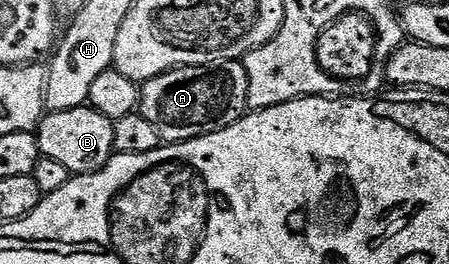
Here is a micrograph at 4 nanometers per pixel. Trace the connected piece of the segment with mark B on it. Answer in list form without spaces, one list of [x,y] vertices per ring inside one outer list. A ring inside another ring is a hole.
[[[89,104],[71,110],[52,110],[38,123],[36,131],[38,147],[42,157],[51,158],[57,160],[60,164],[64,164],[64,168],[68,168],[71,175],[95,174],[97,170],[103,170],[116,153],[114,148],[114,123],[112,120],[108,120],[108,116],[92,109]]]

